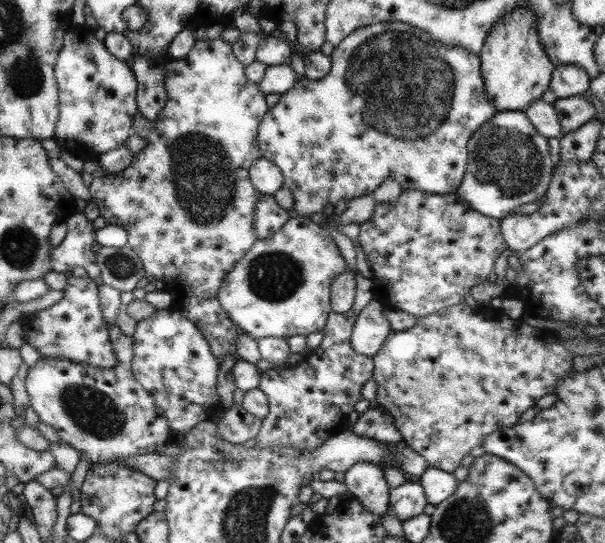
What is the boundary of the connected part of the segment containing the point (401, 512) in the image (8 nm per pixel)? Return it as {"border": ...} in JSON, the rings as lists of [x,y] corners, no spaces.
{"border":[[[407,481],[397,488],[388,490],[387,512],[401,522],[423,514],[422,508],[426,504],[420,484]]]}

